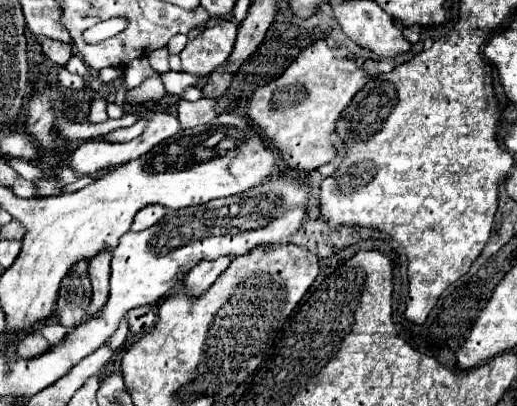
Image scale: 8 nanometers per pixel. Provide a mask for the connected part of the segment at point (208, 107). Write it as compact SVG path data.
M201 98L193 104L189 104L187 100L181 100L177 104L177 114L179 114L181 126L195 128L201 124L207 124L209 120L213 120L217 116L215 104L217 104L217 98Z

